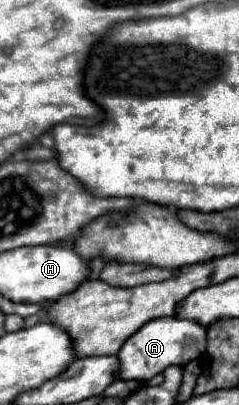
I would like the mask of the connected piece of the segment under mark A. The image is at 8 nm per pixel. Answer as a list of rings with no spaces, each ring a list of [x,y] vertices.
[[[158,317],[142,325],[118,351],[122,369],[118,373],[120,379],[152,379],[162,373],[170,365],[184,367],[186,363],[200,359],[206,353],[206,327],[194,319],[178,319],[178,317]]]

